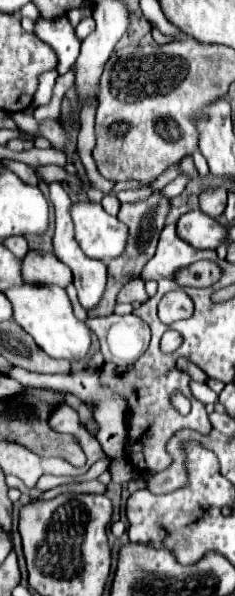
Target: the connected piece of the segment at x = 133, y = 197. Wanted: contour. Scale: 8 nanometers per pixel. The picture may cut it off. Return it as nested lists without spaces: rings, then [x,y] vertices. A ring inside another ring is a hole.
[[[142,188],[139,190],[124,190],[120,191],[116,196],[120,203],[138,202],[139,200],[145,200],[153,194],[153,190],[150,188]]]

